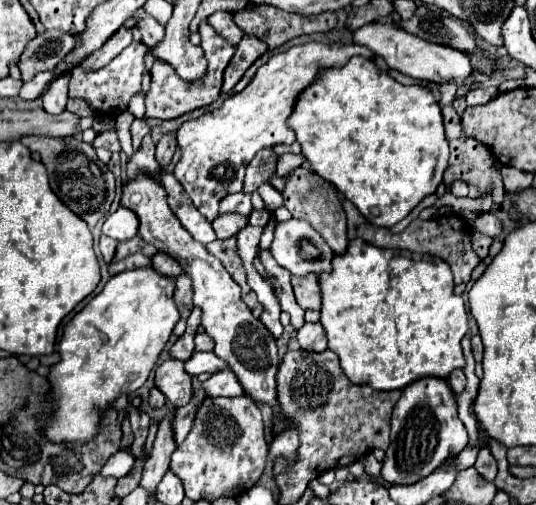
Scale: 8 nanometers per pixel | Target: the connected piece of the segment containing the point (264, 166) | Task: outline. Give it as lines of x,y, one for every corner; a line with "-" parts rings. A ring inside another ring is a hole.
272,148
260,150
254,160
246,168
244,192
254,192
260,184
264,184
276,172
276,152

